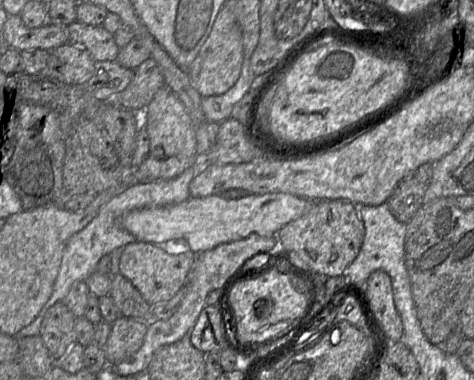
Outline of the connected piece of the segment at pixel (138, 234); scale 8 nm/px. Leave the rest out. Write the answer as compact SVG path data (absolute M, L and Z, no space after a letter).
M279 192L249 194L233 200L226 200L220 195L189 197L186 201L171 206L132 210L122 217L121 226L137 241L165 244L184 240L190 251L201 254L221 244L245 239L251 234L276 237L282 227L300 218L310 208L311 201Z

